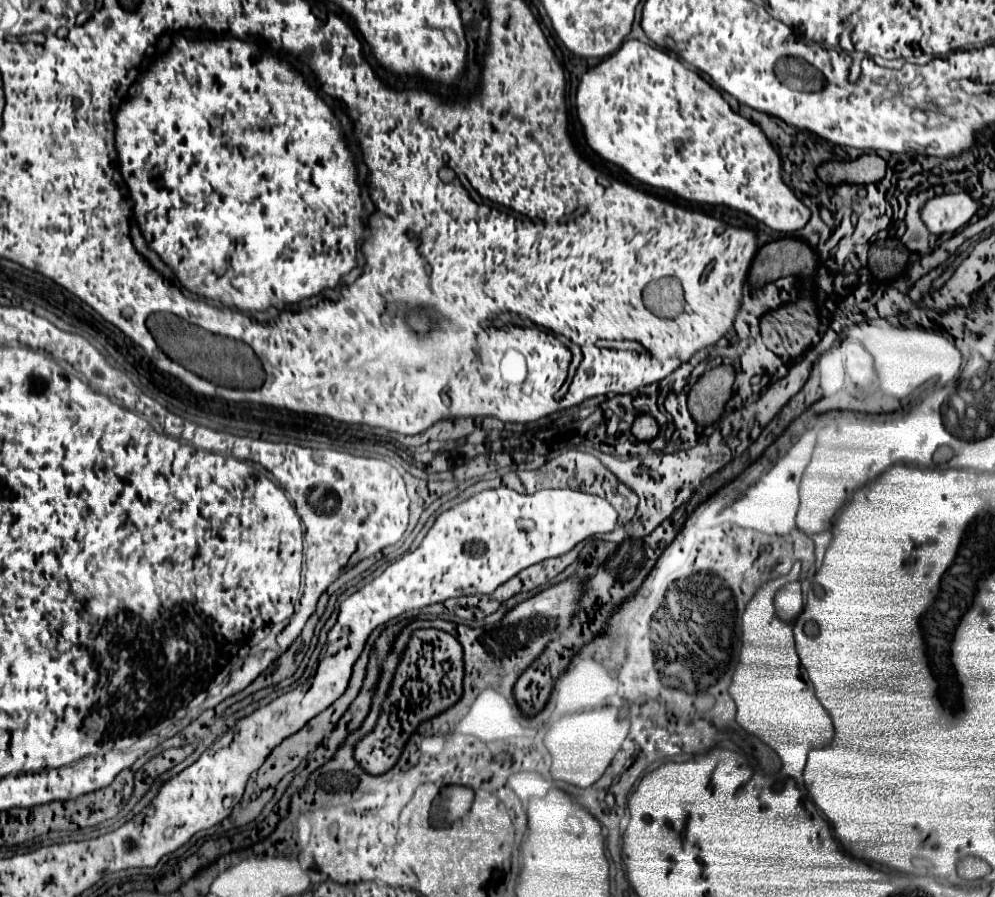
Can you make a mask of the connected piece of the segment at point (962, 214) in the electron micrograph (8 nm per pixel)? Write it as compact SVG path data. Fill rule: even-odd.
M944 193L932 197L920 209L920 219L928 227L930 233L954 233L964 227L978 211L978 201L970 197L970 193Z

